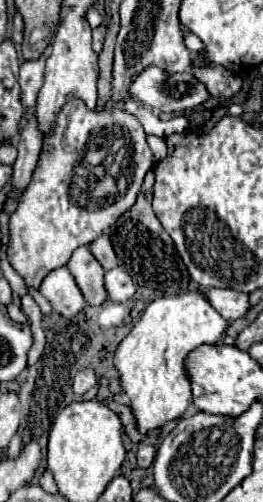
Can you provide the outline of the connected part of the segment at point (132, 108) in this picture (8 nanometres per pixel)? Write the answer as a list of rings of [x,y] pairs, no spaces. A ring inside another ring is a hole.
[[[132,99],[132,101],[122,101],[124,109],[132,115],[138,117],[138,121],[142,123],[144,131],[146,133],[152,133],[152,135],[168,135],[168,133],[176,133],[176,131],[186,131],[188,129],[188,119],[186,117],[174,117],[170,121],[160,121],[156,111],[142,105],[140,101]]]

